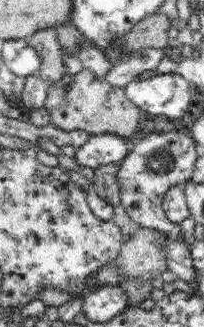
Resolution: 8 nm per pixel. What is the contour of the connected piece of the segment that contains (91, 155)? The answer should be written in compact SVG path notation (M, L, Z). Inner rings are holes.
M111 134L91 135L87 143L75 148L73 158L78 165L95 171L100 165L122 161L129 151L127 138Z

